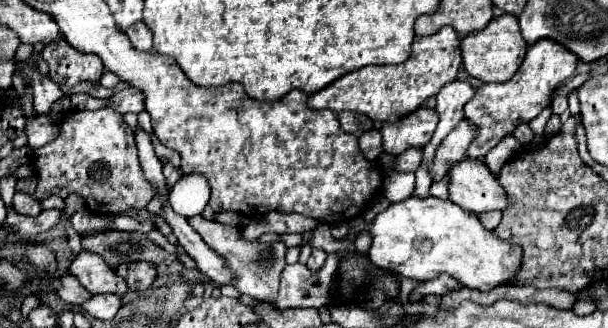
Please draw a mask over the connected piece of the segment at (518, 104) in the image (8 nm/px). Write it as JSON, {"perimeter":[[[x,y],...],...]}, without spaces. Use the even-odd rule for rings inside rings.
{"perimeter":[[[543,39],[529,45],[527,55],[517,69],[517,73],[507,83],[483,83],[475,97],[465,105],[465,117],[479,127],[475,141],[469,147],[469,157],[483,157],[491,147],[495,147],[505,135],[511,135],[519,123],[529,123],[535,119],[543,107],[547,107],[549,95],[575,73],[579,57],[565,49],[563,45]]]}

